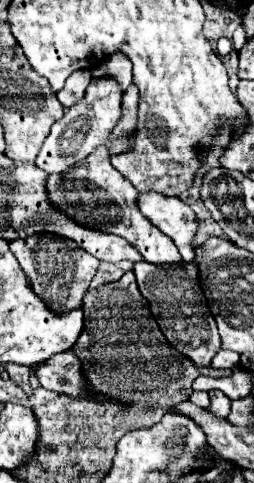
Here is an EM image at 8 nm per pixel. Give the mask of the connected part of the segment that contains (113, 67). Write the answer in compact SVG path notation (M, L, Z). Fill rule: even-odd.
M116 52L100 62L98 72L92 72L92 78L98 78L98 80L100 78L112 78L120 84L120 90L124 94L126 88L132 84L132 62L124 54Z

